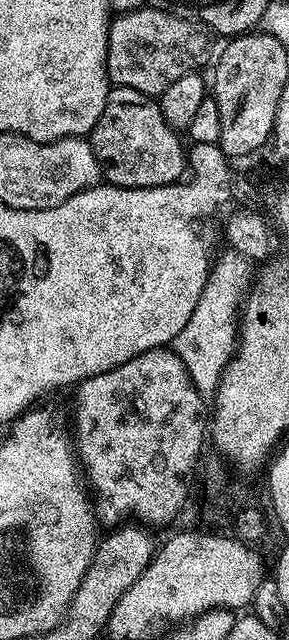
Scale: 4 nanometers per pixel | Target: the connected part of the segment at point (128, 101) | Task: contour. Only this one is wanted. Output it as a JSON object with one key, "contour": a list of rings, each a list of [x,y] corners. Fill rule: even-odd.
{"contour":[[[116,85],[108,90],[105,109],[89,136],[91,149],[102,168],[102,178],[113,187],[164,187],[180,182],[185,175],[185,147],[183,151],[179,139],[180,136],[172,131],[165,117],[161,117],[159,104],[152,96]]]}

